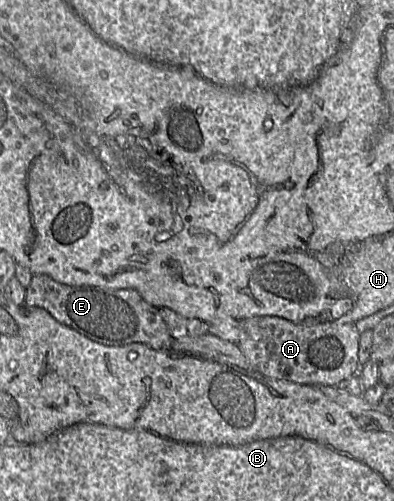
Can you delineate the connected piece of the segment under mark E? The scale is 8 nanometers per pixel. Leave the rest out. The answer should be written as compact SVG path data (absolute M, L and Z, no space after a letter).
M39 274L26 288L25 306L42 308L59 323L106 346L141 343L155 350L171 350L172 336L160 309L146 302L135 289L71 286Z

